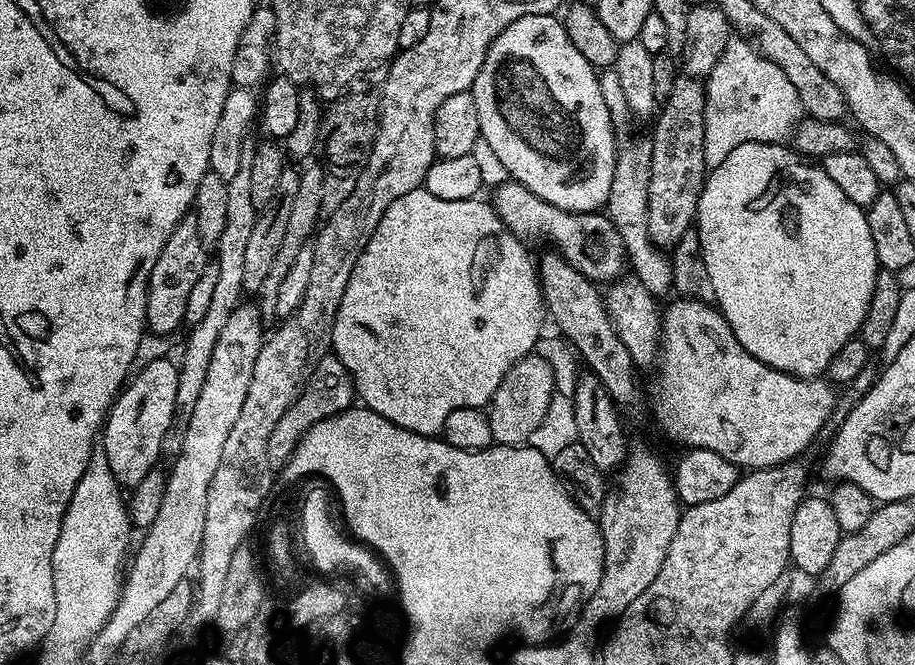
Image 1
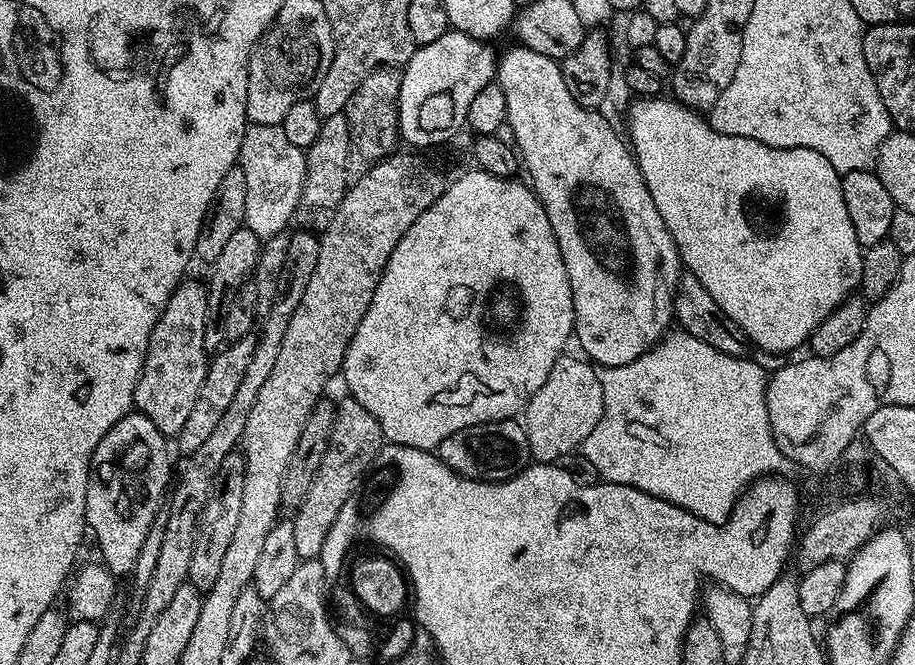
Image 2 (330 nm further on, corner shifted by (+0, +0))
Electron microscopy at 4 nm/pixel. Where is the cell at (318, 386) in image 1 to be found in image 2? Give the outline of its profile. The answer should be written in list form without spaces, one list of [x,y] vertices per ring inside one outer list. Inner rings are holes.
[[[344,398],[336,404],[336,417],[330,434],[330,442],[326,454],[322,458],[322,466],[318,466],[318,474],[314,474],[314,482],[310,482],[310,494],[295,509],[291,517],[294,526],[294,547],[298,549],[301,560],[314,560],[320,555],[326,542],[326,534],[330,534],[330,526],[338,518],[342,506],[346,506],[356,492],[360,479],[368,472],[372,463],[377,463],[382,447],[380,427],[357,400]]]

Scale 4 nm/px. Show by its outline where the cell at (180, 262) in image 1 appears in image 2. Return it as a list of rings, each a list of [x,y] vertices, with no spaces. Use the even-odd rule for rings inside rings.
[[[191,278],[181,280],[172,291],[154,330],[146,350],[144,365],[132,395],[135,411],[140,412],[166,438],[179,437],[182,425],[190,410],[194,410],[194,398],[202,390],[202,382],[208,373],[210,353],[206,350],[206,318],[208,317],[208,289]]]

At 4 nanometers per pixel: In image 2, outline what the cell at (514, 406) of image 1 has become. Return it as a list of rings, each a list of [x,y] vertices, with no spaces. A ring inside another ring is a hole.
[[[562,354],[554,362],[546,382],[542,382],[542,390],[528,399],[522,413],[532,460],[542,464],[560,462],[573,455],[583,445],[590,430],[598,426],[604,413],[602,386],[598,382],[596,368],[579,355],[568,355]]]

